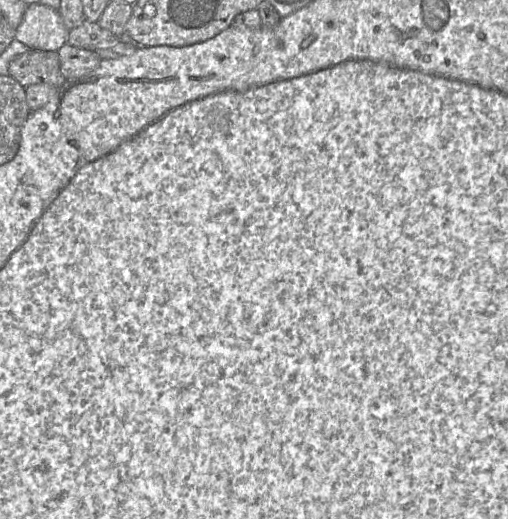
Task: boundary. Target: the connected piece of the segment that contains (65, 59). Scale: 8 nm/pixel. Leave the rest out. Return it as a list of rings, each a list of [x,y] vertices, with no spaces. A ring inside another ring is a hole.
[[[69,45],[58,50],[60,70],[69,83],[76,82],[94,71],[102,60],[95,51]]]

